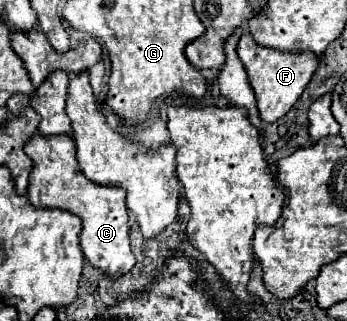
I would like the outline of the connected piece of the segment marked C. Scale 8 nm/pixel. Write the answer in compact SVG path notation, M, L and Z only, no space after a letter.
M34 135L26 143L24 153L34 161L28 187L30 203L34 207L62 209L78 215L82 219L80 247L88 263L112 279L130 273L136 261L128 241L126 193L120 187L102 187L84 177L84 173L78 169L76 145L72 137L52 135L52 139L42 139L42 135Z

